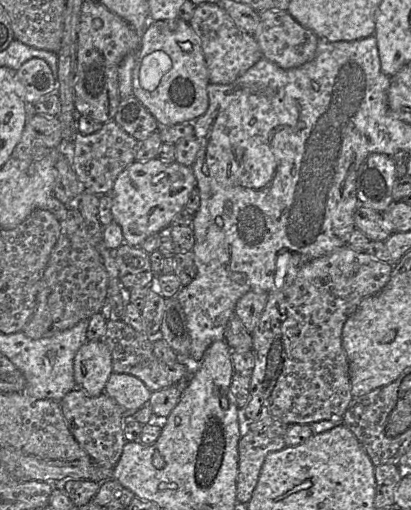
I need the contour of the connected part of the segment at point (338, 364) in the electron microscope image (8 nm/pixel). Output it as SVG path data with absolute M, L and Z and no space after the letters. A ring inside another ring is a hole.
M350 245L341 247L330 254L319 258L311 259L302 264L296 273L292 283L285 285L282 289L268 292L268 300L262 312L260 320L251 333L252 351L254 354L254 367L251 373L250 397L247 405L244 407L244 417L249 422L257 421L263 418L276 418L284 423L290 424L307 424L321 420L336 420L339 416L343 417L353 396L351 393L351 383L349 376L349 364L347 356L342 346L342 330L346 320L357 309L358 305L365 297L377 294L389 282L393 264L382 262L373 258L364 250L356 250Z

